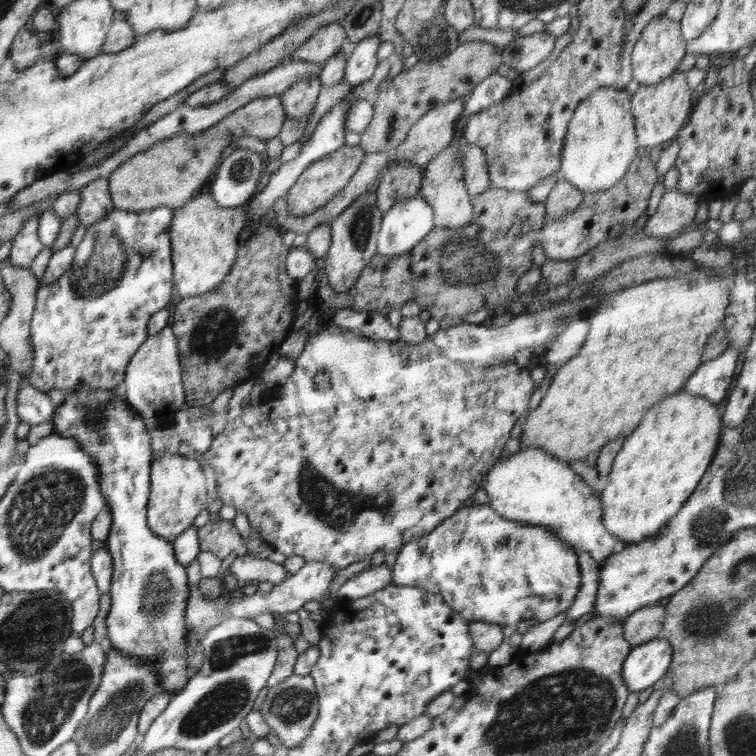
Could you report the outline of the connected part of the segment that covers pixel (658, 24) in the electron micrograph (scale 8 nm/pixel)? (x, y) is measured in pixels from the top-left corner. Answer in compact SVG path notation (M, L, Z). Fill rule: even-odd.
M664 16L654 17L644 27L631 54L631 69L633 70L632 76L634 80L638 80L640 85L654 85L662 82L662 80L668 78L671 74L674 74L678 69L679 62L684 58L686 45L687 42L682 38L679 22L670 20Z

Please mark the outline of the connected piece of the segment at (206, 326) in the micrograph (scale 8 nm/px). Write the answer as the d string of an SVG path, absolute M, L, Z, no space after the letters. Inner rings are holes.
M272 222L257 224L246 244L238 248L234 266L226 278L210 292L183 297L176 306L170 328L180 354L187 407L210 405L223 391L234 390L255 378L292 332L301 300L298 281L286 273L285 262L292 247L284 244L282 235L283 230Z

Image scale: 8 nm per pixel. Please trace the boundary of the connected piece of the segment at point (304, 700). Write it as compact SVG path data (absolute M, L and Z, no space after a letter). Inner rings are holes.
M292 673L284 682L280 682L278 686L268 690L259 711L266 724L270 726L270 731L280 737L284 747L290 749L298 746L302 740L306 740L310 736L310 730L318 718L318 710L318 695L311 675L300 676Z

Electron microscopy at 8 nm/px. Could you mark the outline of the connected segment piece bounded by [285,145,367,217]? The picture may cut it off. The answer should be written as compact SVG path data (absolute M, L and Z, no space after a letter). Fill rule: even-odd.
M344 145L332 154L310 164L300 174L294 186L285 194L289 214L295 217L303 217L312 214L329 200L332 200L350 182L352 175L358 170L365 156L367 153L359 145Z

